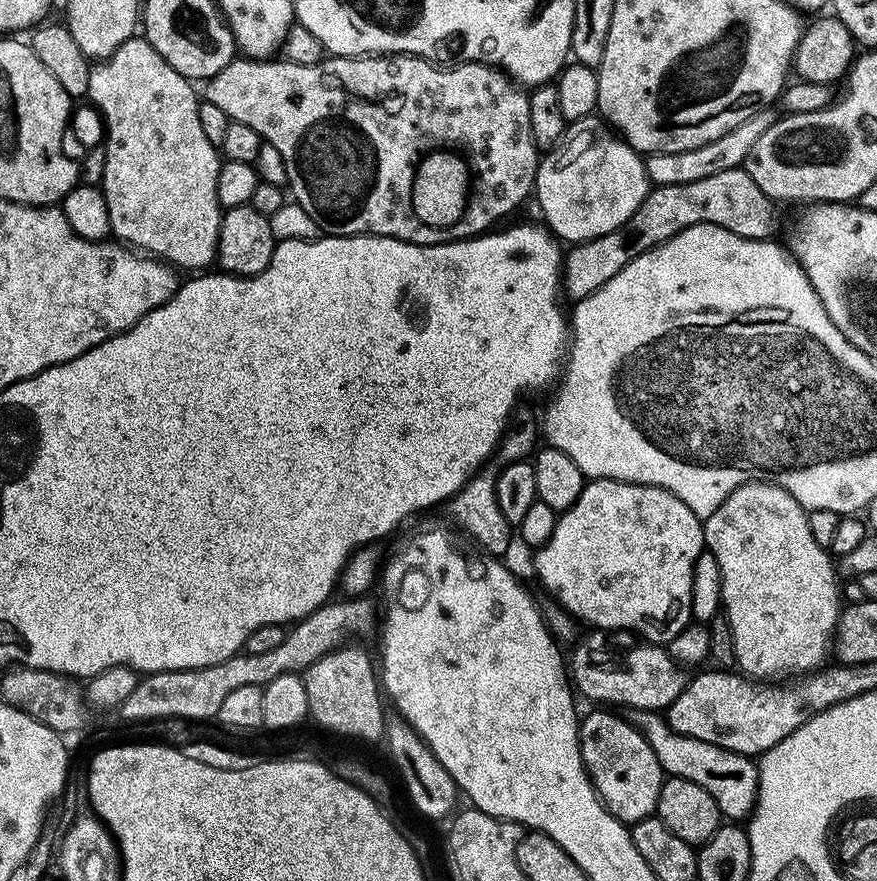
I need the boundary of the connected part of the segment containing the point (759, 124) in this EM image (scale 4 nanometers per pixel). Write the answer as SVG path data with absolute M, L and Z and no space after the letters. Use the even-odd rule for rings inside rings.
M776 106L760 108L750 118L746 118L745 122L740 123L734 131L728 131L722 138L704 147L684 152L649 153L644 160L649 181L657 187L682 185L721 173L722 170L741 167L746 157L749 156L750 150L753 149L754 143L758 142L758 138L764 136L766 130L776 125L784 115L783 111L777 108Z

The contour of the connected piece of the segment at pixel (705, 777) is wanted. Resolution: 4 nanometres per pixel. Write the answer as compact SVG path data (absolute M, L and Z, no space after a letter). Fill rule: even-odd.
M653 715L651 720L652 724L640 724L638 729L650 742L660 763L661 773L694 782L694 786L702 786L702 790L706 790L706 794L710 794L718 802L721 817L732 822L743 821L756 807L756 787L760 777L757 761L741 752L731 752L710 742L673 732L663 715Z

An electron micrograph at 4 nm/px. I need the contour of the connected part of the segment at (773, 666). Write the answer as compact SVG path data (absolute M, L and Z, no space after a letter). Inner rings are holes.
M753 482L738 486L710 514L704 521L704 546L707 555L712 555L716 559L716 568L720 571L720 596L724 599L722 612L728 617L730 634L732 635L732 645L736 655L736 663L739 671L749 678L780 678L776 676L788 676L793 674L807 674L819 669L825 663L824 655L829 655L830 645L836 631L836 624L840 621L842 611L841 581L836 581L838 577L837 569L834 567L834 560L831 555L818 542L814 542L814 534L810 534L810 522L808 512L793 496L786 490L782 490L777 484L771 482Z

